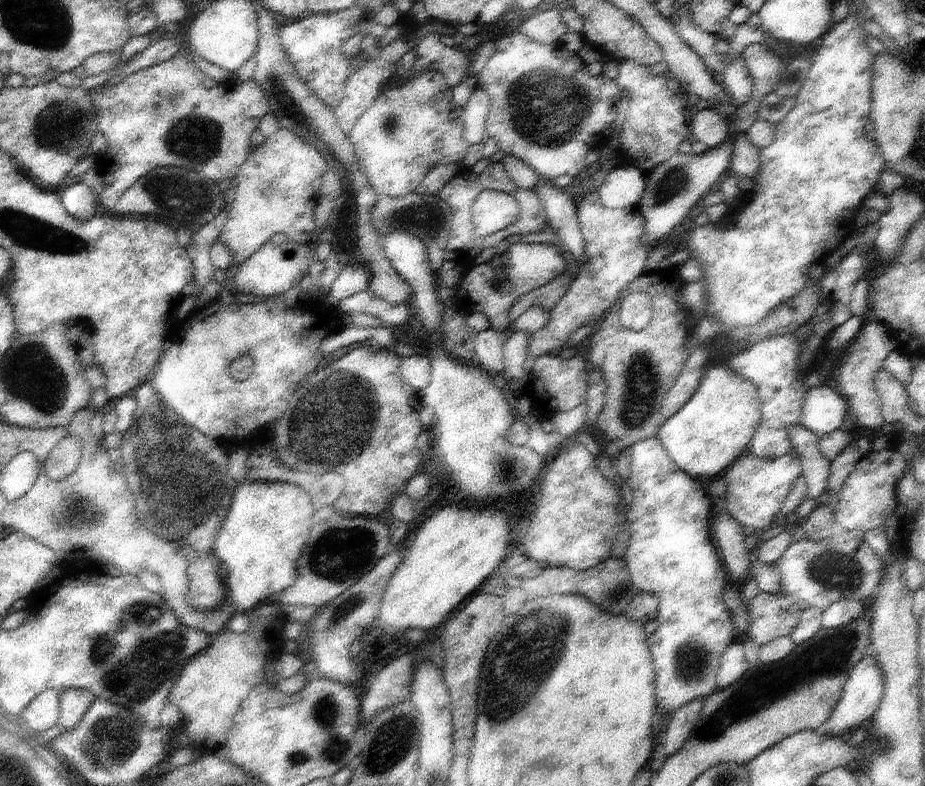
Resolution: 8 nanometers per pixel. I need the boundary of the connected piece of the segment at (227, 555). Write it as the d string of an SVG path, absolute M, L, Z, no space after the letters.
M247 478L237 484L229 516L213 546L221 566L227 568L227 588L237 614L245 614L257 608L257 604L267 604L297 580L297 558L315 524L313 514L311 498L295 484L269 480L249 482Z

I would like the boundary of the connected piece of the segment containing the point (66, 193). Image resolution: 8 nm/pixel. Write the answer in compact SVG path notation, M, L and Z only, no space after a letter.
M75 182L73 186L59 190L57 194L61 198L61 206L69 216L75 216L79 220L89 220L101 214L97 196L93 196L93 192L83 182Z

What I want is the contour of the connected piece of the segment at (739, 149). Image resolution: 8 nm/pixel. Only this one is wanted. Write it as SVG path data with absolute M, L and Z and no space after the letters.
M735 132L735 154L733 154L733 166L731 166L731 174L735 174L737 178L745 178L745 180L753 180L759 172L757 164L759 164L759 150L749 142L745 132Z

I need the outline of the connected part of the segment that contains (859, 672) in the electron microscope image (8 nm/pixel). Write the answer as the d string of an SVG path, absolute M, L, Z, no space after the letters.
M867 652L865 658L859 660L859 664L851 670L849 680L847 680L847 684L843 688L843 694L841 694L837 706L833 708L829 720L825 722L823 728L827 728L829 734L839 736L839 738L851 736L853 732L857 732L857 728L859 728L859 724L863 720L871 720L875 716L875 712L877 712L877 708L881 704L883 694L885 694L885 688L883 688L883 672L881 672L875 656L871 652Z

